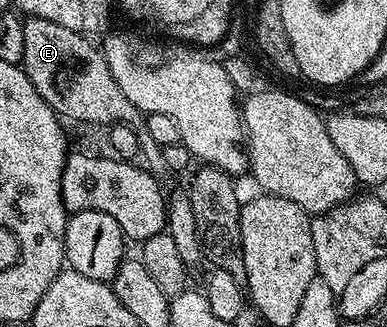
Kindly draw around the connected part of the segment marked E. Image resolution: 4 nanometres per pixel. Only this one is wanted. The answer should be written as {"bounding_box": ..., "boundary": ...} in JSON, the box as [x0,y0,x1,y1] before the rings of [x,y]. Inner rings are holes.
{"bounding_box":[21,16,147,135],"boundary":[[[29,16],[24,19],[23,32],[25,34],[25,52],[21,63],[25,73],[30,77],[31,83],[47,104],[50,104],[55,113],[61,118],[70,118],[92,125],[106,125],[113,127],[126,124],[141,135],[147,134],[147,116],[132,105],[126,98],[126,93],[119,88],[113,74],[110,73],[109,63],[106,62],[103,52],[96,48],[83,36],[80,31],[63,28],[52,21]]]}

